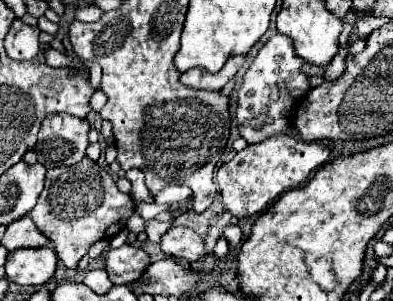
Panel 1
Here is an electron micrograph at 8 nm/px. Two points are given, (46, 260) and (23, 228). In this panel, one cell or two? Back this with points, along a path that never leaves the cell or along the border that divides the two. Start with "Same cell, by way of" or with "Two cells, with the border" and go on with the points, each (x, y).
Two cells, with the border (9, 252), (15, 251), (16, 249), (39, 249), (42, 247), (51, 246)

